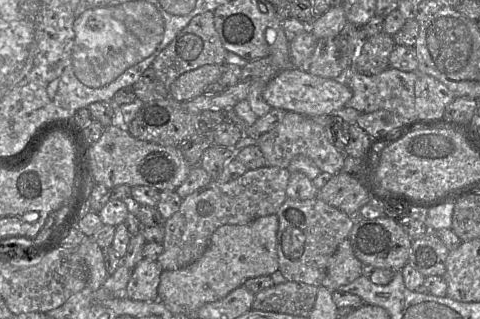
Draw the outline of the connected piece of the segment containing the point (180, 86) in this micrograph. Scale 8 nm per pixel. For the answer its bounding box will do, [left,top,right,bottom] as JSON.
[170,65,223,102]

